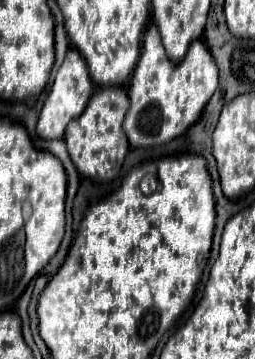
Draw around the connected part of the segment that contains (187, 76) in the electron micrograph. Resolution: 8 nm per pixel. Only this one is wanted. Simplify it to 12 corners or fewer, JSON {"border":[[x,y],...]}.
{"border":[[145,32],[123,130],[133,148],[181,136],[217,88],[201,40],[183,62]]}

